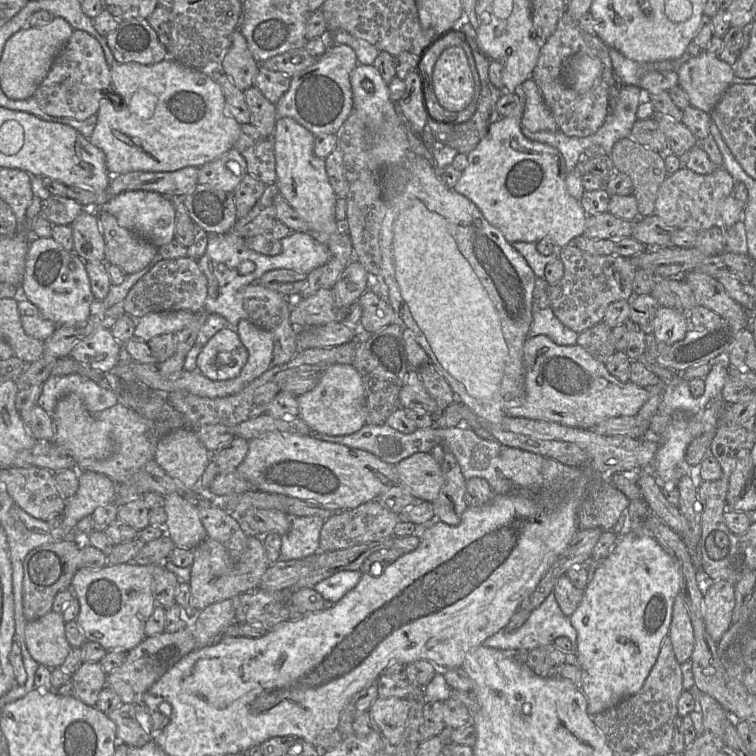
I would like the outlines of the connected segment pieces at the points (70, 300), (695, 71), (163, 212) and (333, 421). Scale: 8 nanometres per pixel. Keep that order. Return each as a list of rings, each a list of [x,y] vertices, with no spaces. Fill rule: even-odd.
[[[52,237],[32,238],[26,258],[23,294],[44,318],[57,326],[77,326],[87,321],[96,306],[85,262],[74,252],[66,251]]]
[[[708,51],[684,63],[677,74],[690,105],[710,114],[735,78],[733,67]]]
[[[129,190],[112,195],[107,203],[97,208],[112,214],[118,224],[143,237],[157,248],[171,242],[175,237],[175,208],[170,197],[154,191]]]
[[[334,364],[323,370],[317,385],[297,396],[298,417],[314,433],[329,436],[350,435],[367,424],[365,391],[358,371],[352,364]]]

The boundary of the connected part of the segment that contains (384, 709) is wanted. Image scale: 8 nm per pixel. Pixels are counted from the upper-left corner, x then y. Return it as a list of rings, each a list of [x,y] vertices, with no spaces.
[[[397,697],[377,698],[369,709],[372,720],[391,746],[396,746],[403,735],[408,712],[407,700]]]

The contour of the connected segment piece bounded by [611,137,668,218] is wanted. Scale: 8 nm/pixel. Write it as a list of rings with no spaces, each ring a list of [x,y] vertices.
[[[627,137],[614,144],[611,159],[616,172],[628,175],[633,183],[638,218],[654,215],[659,188],[668,176],[664,154]]]

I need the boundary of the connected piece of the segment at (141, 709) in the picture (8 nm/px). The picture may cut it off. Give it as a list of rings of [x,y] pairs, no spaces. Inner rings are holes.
[[[122,703],[107,715],[117,727],[118,743],[128,747],[142,747],[159,731],[151,724],[148,708],[142,703]]]

